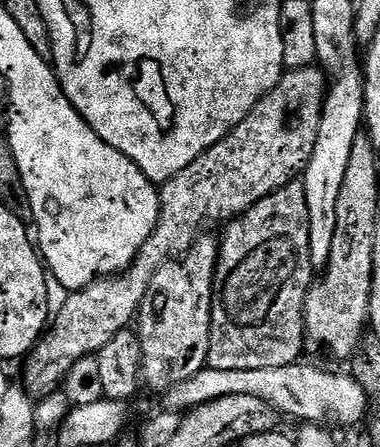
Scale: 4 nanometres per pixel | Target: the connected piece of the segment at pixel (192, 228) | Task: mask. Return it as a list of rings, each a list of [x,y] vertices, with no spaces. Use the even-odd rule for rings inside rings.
[[[319,67],[293,68],[285,71],[279,82],[263,98],[256,103],[254,110],[226,134],[214,146],[210,146],[186,170],[178,170],[174,178],[159,185],[160,213],[158,222],[146,238],[142,250],[134,258],[134,262],[125,272],[118,272],[114,276],[102,276],[99,280],[90,282],[78,292],[69,292],[66,306],[54,313],[50,327],[40,337],[36,347],[28,353],[24,364],[24,380],[22,387],[33,398],[43,398],[52,395],[63,385],[66,374],[74,362],[87,356],[95,356],[114,338],[114,334],[125,331],[137,319],[140,304],[146,298],[146,290],[150,286],[150,278],[163,264],[175,260],[190,250],[190,246],[197,236],[201,235],[207,220],[224,220],[231,222],[244,215],[261,200],[276,189],[293,183],[307,168],[313,156],[314,146],[317,144],[318,128],[321,126],[321,111],[324,109],[326,95],[326,76]]]

